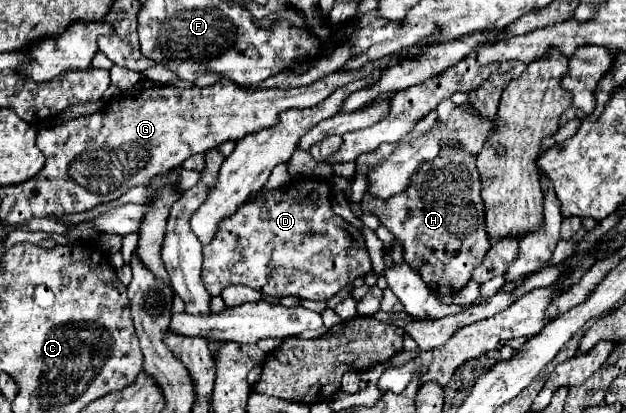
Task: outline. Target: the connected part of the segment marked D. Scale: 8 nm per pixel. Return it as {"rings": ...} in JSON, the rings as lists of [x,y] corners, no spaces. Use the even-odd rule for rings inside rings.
{"rings":[[[303,178],[297,180],[295,188],[271,190],[261,198],[241,206],[237,214],[223,218],[213,242],[203,246],[201,278],[209,294],[219,296],[223,288],[231,284],[243,284],[273,298],[297,296],[309,300],[329,300],[341,288],[371,272],[371,260],[363,234],[333,212],[331,200],[327,202],[327,194],[331,198],[331,186],[325,180]]]}

